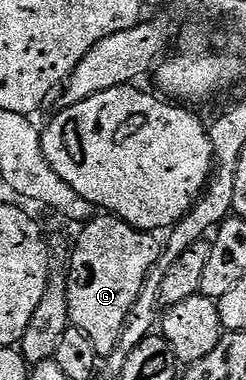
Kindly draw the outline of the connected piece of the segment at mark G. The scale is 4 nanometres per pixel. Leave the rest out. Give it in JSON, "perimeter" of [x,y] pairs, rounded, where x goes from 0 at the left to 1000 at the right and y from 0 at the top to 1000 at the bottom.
{"perimeter":[[[455,566],[382,568],[333,603],[346,605],[297,645],[264,734],[280,839],[293,863],[337,871],[370,892],[398,942],[431,945],[488,903],[516,824],[561,787],[659,647],[618,611],[553,603]]]}

